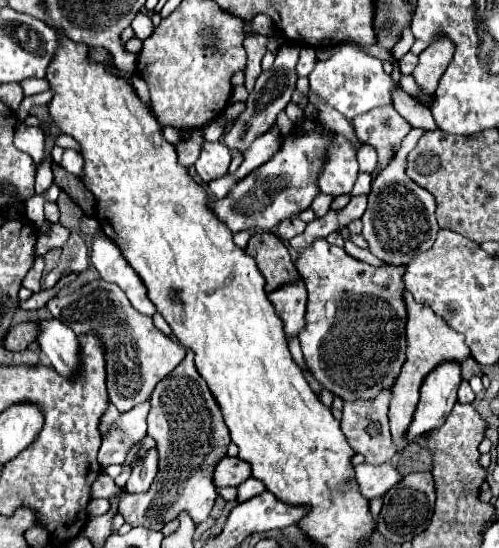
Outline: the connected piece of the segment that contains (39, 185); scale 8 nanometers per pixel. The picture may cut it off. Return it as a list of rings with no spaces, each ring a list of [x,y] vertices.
[[[49,153],[47,159],[37,167],[37,175],[35,175],[35,191],[37,193],[43,193],[53,181],[53,175],[51,175],[52,162],[53,158],[51,153]]]

